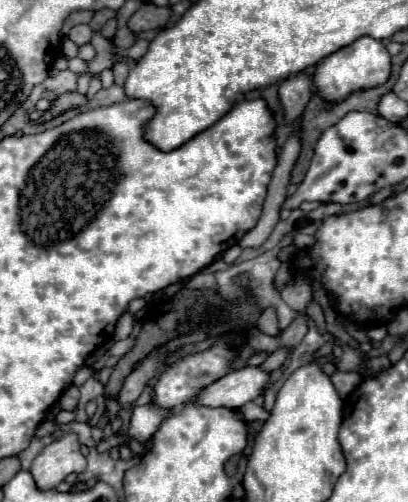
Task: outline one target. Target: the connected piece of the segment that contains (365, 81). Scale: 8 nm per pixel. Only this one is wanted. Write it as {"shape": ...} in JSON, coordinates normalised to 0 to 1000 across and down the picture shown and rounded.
{"shape":[[[885,72],[860,92],[846,92],[782,124],[782,131],[767,147],[767,175],[792,195],[801,195],[811,203],[831,203],[846,191],[855,191],[860,183],[939,167],[953,155],[953,147],[958,147],[958,112],[953,112],[949,96],[909,72]]]}

